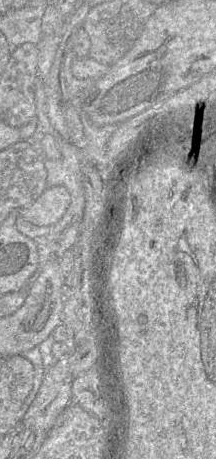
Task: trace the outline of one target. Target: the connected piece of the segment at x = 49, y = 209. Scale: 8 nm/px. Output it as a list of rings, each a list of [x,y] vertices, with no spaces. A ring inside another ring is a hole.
[[[63,186],[47,187],[31,204],[21,207],[18,215],[37,226],[55,224],[70,204],[70,194]]]

